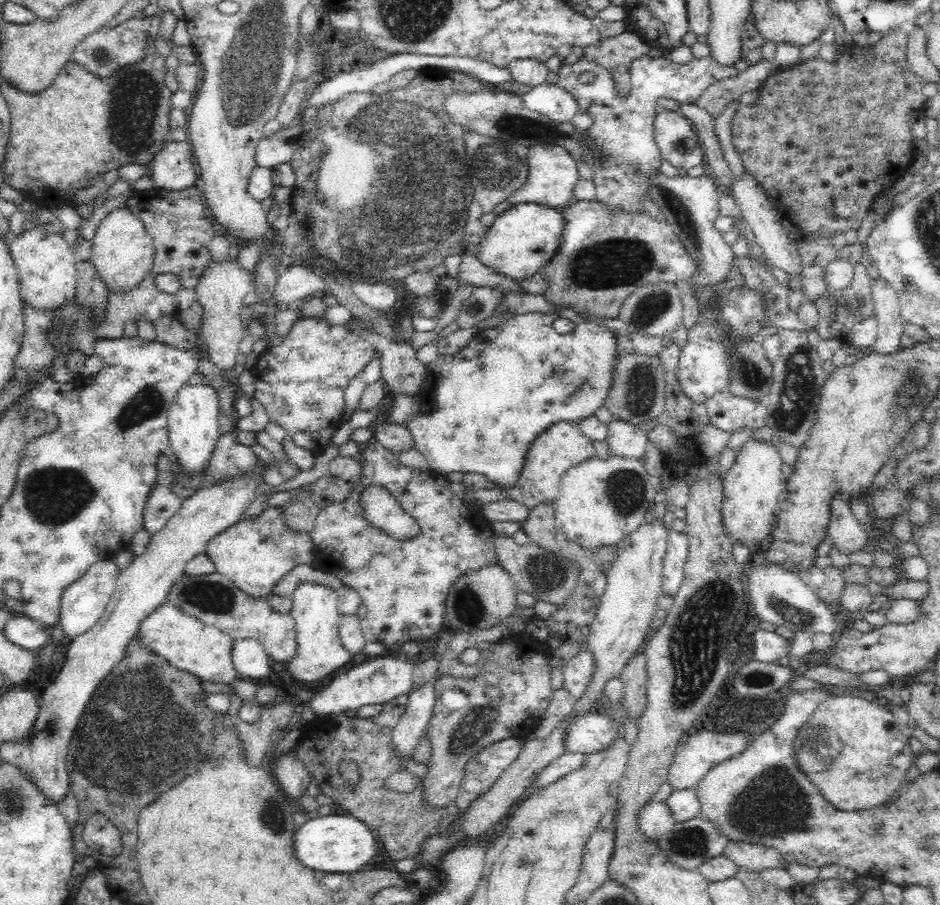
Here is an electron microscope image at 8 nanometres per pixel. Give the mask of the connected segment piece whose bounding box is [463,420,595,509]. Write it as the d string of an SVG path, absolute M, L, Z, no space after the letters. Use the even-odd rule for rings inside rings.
M554 422L552 426L548 426L546 430L542 430L540 434L532 442L530 448L526 451L524 458L524 466L522 472L518 476L518 480L512 486L501 486L493 480L489 480L482 474L464 473L464 484L468 489L477 491L480 488L497 488L502 495L508 499L512 499L527 509L535 507L541 502L555 502L559 498L560 485L562 475L569 467L576 466L580 462L588 460L595 455L592 439L588 438L574 422Z

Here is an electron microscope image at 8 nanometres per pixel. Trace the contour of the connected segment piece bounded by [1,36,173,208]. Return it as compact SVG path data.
M146 36L146 48L140 62L122 66L105 78L86 70L71 58L47 89L37 94L24 93L8 81L2 81L2 97L6 99L11 115L10 139L2 172L5 184L46 208L63 202L66 194L84 188L94 174L132 162L141 162L144 166L151 163L170 138L168 116L173 108L170 103L172 92L164 82L165 58L156 51L153 40L154 37Z

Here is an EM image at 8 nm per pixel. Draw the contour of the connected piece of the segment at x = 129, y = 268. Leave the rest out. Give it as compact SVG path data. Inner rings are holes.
M126 206L110 211L90 239L92 247L89 261L96 267L98 274L112 292L132 290L150 272L154 258L152 237L140 218L137 218Z

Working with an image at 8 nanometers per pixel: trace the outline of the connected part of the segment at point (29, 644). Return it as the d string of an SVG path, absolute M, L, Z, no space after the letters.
M22 613L14 614L8 620L4 626L4 633L10 642L33 652L40 650L46 643L52 641L46 634L44 625L40 625L38 621Z

